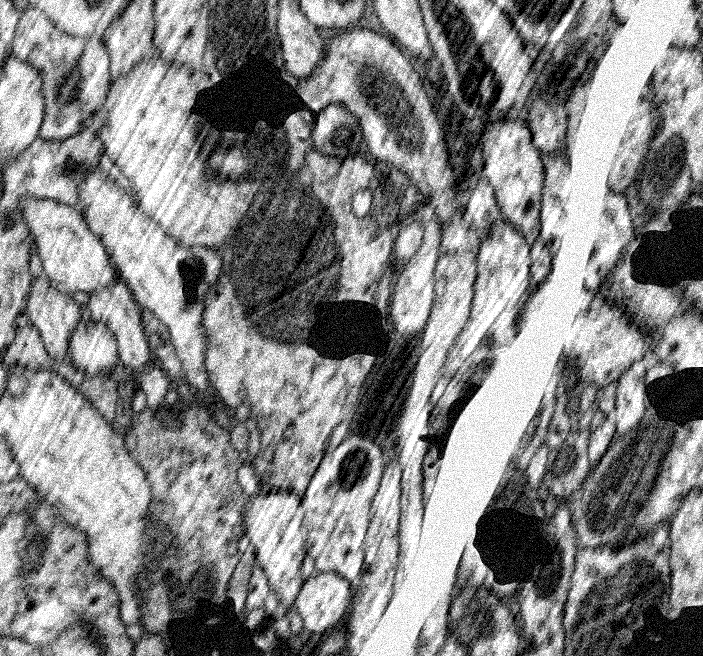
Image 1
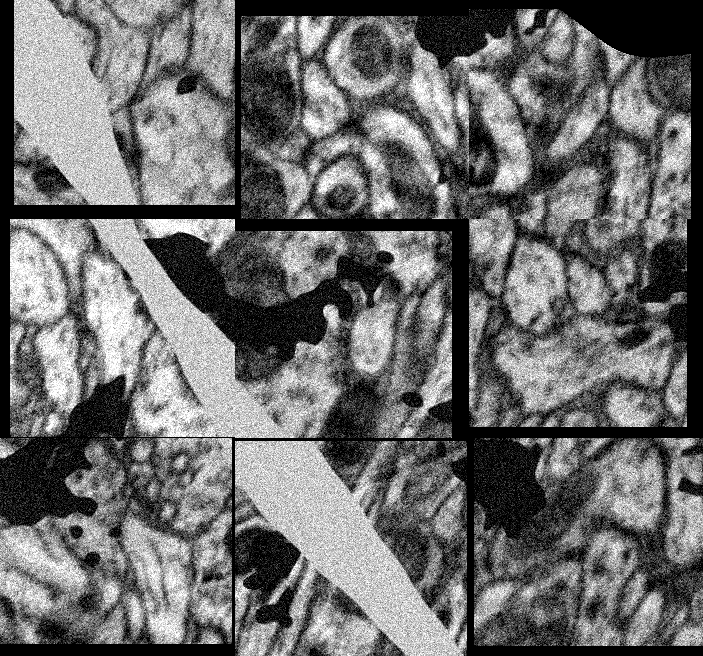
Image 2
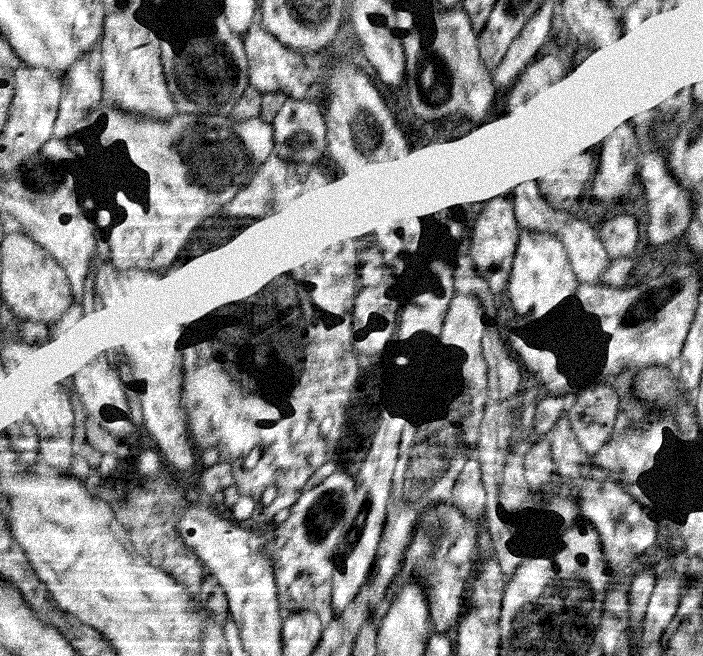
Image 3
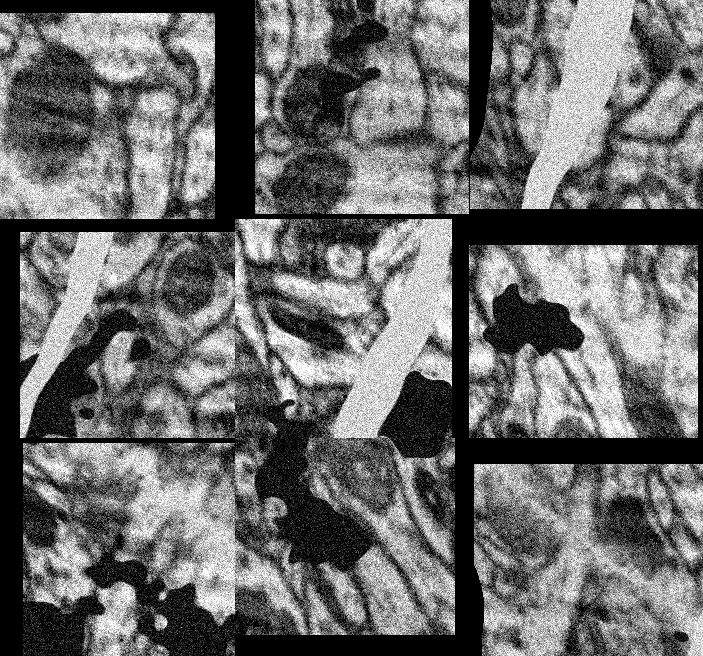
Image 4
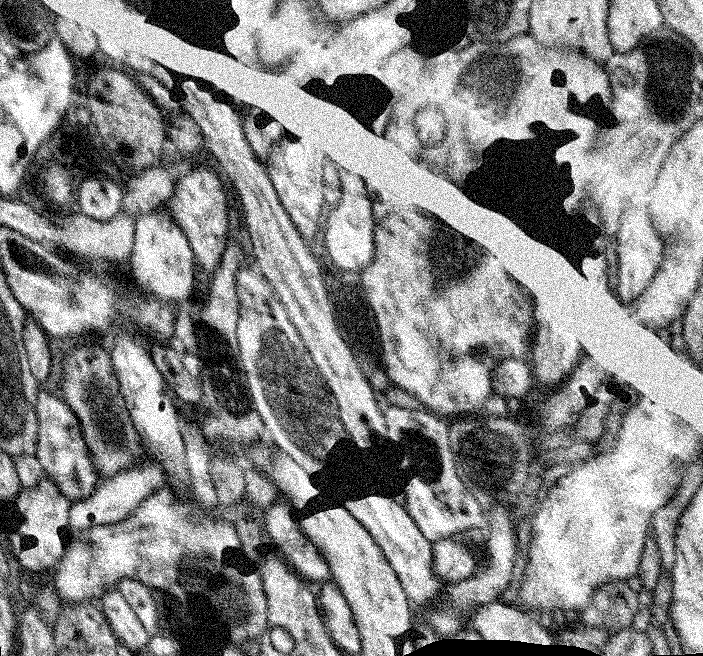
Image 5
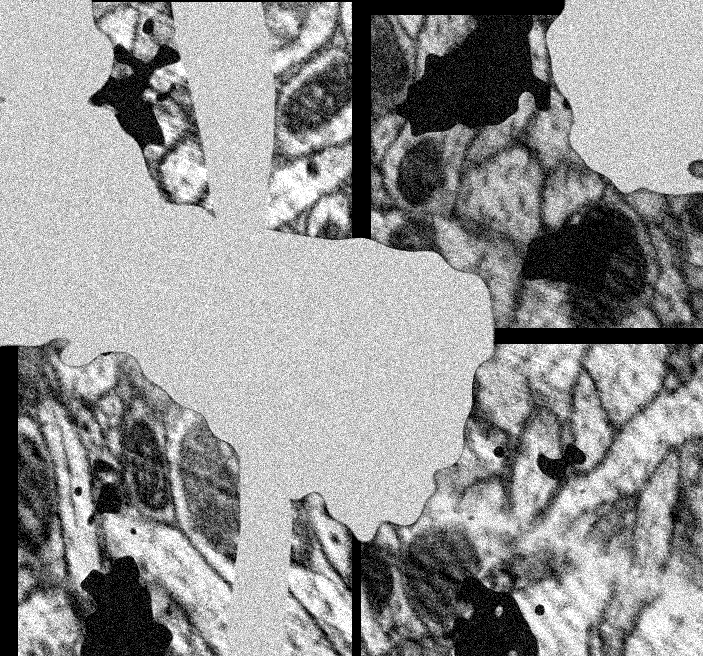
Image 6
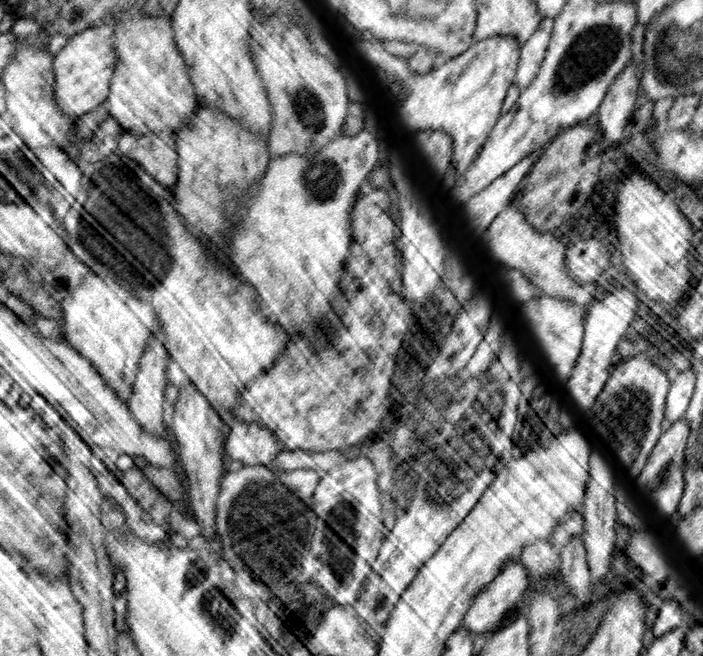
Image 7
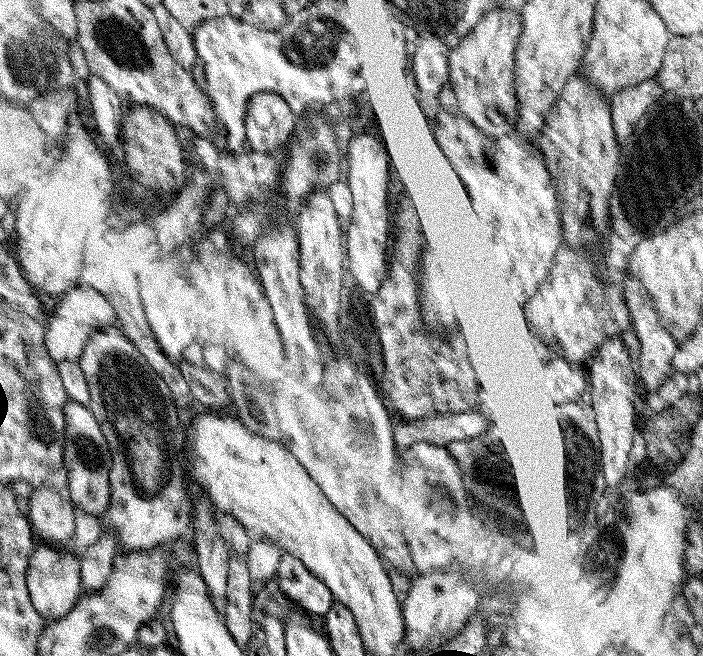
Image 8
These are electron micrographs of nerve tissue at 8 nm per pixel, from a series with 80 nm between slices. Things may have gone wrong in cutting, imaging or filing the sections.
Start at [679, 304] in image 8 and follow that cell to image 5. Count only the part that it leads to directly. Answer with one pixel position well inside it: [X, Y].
[690, 179]

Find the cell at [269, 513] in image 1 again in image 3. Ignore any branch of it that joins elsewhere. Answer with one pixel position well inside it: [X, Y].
[237, 557]

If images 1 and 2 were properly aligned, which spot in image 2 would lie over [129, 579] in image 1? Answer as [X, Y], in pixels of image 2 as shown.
[14, 592]

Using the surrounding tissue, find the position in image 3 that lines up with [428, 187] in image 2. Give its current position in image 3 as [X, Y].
[373, 115]

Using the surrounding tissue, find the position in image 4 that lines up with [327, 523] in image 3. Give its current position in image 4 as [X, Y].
[28, 519]

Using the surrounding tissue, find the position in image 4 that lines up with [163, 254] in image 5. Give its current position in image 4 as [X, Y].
[447, 320]

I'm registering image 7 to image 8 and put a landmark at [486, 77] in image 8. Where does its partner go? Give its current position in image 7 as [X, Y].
[311, 111]

